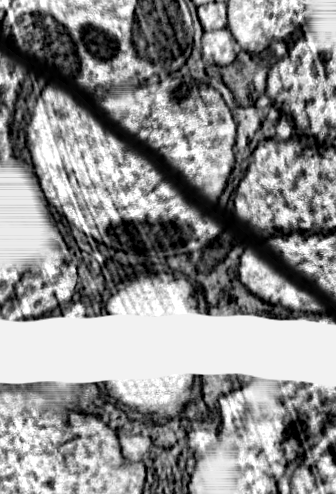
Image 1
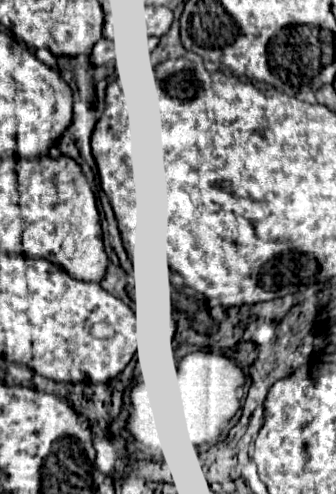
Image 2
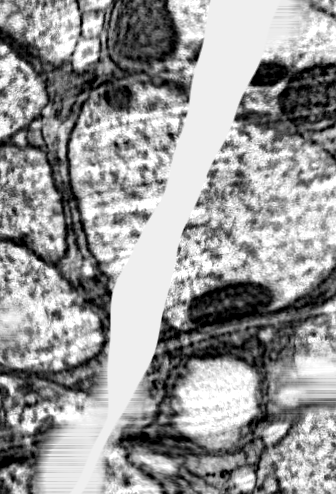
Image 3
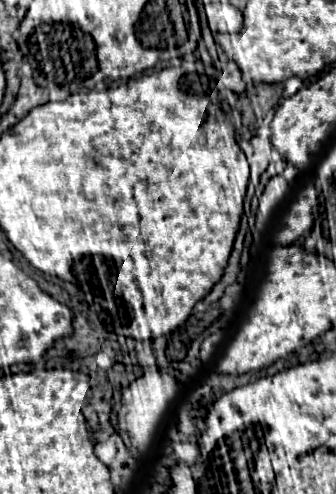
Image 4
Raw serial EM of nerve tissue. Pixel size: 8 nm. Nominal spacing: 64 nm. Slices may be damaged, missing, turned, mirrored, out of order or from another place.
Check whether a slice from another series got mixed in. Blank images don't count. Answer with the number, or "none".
none

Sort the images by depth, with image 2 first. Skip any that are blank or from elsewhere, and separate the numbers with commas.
2, 4, 3, 1

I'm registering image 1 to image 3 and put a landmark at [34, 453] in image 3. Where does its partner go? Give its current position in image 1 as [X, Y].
[309, 451]

